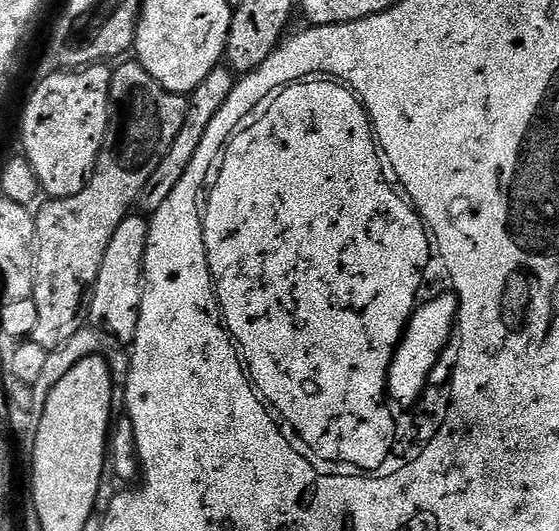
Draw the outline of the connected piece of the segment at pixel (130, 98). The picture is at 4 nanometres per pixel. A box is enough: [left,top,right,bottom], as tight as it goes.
[31,64,189,353]

